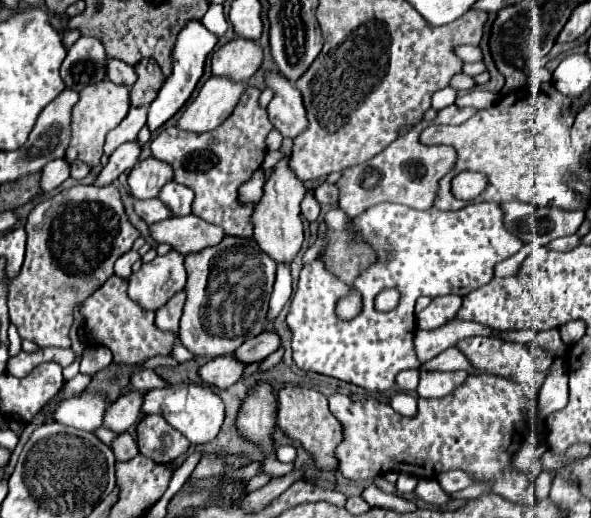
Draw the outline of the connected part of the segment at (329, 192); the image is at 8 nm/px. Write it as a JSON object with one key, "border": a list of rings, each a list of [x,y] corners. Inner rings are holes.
{"border":[[[322,183],[315,189],[315,198],[319,203],[337,204],[339,191],[335,184]]]}

